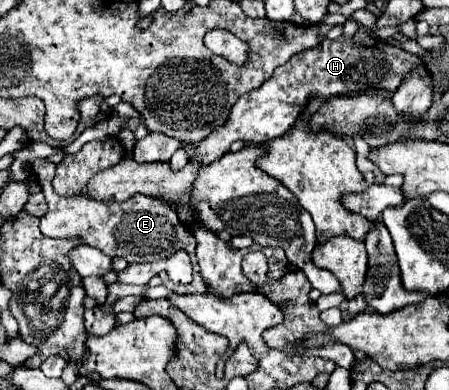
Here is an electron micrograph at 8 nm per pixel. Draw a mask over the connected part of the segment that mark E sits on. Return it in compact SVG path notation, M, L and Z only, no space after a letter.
M35 160L31 162L31 170L37 178L37 184L43 188L45 200L47 200L47 214L39 220L39 228L49 238L77 238L81 236L89 246L99 248L107 256L123 256L129 264L135 262L155 262L155 260L167 260L177 250L185 250L191 256L193 262L193 282L185 286L185 292L205 292L205 284L199 276L199 266L195 258L195 238L191 230L177 218L177 214L161 204L155 198L147 198L143 194L135 194L135 198L129 198L127 202L99 202L97 198L79 196L77 200L65 200L59 198L51 188L53 174L43 174L49 170L51 164L47 160Z

